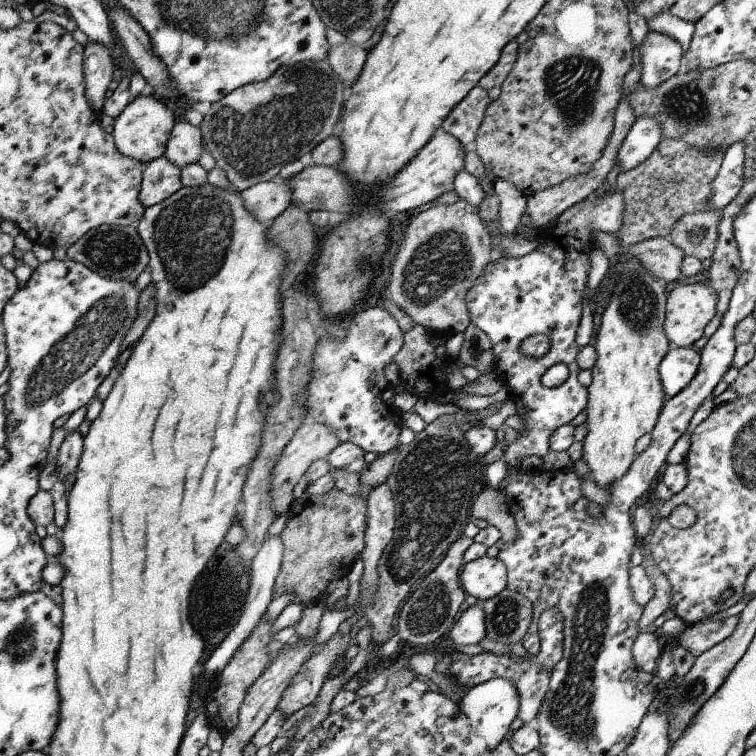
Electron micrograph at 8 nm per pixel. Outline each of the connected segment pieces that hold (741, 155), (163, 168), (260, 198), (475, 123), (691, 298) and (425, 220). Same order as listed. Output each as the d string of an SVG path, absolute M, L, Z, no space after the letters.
M734 142L726 150L720 172L712 180L712 192L708 196L707 204L712 211L722 211L742 189L746 158L744 146L744 142Z
M166 156L144 164L142 191L139 202L146 208L155 206L183 188L181 169Z
M277 179L240 191L244 209L266 229L291 206L291 198L288 182L282 183Z
M479 85L474 86L464 100L448 114L440 130L452 134L464 148L473 147L491 102L488 90Z
M707 283L679 285L667 294L664 331L669 343L675 347L694 345L705 332L707 325L717 314L717 293Z
M463 199L452 205L438 204L426 212L420 212L408 226L406 238L392 266L389 299L410 316L416 325L422 326L430 334L440 333L446 337L464 334L471 324L467 308L468 292L491 260L494 260L491 239L487 226L480 219L479 208L468 205Z

